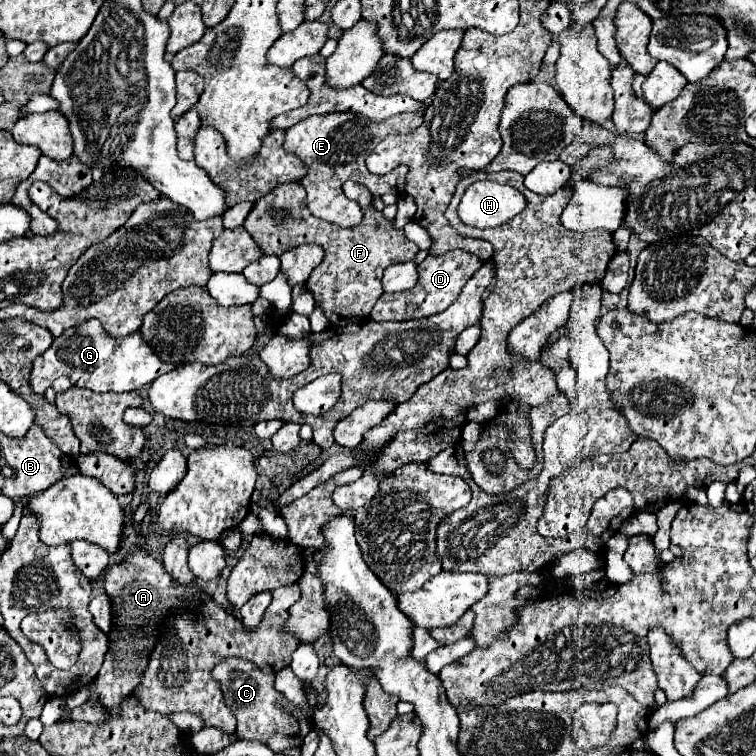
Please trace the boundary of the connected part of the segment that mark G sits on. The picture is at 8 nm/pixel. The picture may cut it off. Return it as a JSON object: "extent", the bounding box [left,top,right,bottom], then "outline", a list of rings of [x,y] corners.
{"extent":[30,318,172,396],"outline":[[[90,318],[80,326],[64,330],[58,338],[54,338],[52,346],[44,352],[44,356],[34,358],[30,384],[38,396],[44,396],[58,376],[70,376],[74,386],[88,388],[94,392],[132,392],[152,382],[160,374],[170,372],[172,368],[172,364],[162,362],[152,352],[152,348],[140,338],[138,332],[114,338],[102,328],[100,320]]]}

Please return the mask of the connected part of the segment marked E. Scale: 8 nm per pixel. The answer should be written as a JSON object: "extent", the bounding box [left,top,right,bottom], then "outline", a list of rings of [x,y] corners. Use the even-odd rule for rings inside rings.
{"extent":[284,112,422,228],"outline":[[[342,112],[342,114],[326,114],[326,116],[312,116],[302,122],[298,122],[294,128],[286,130],[284,150],[298,156],[302,164],[306,166],[306,178],[300,178],[300,184],[306,190],[306,204],[310,212],[330,224],[338,224],[342,228],[354,228],[362,222],[360,206],[352,200],[348,200],[342,192],[342,184],[346,180],[354,180],[370,190],[374,196],[382,196],[386,192],[392,192],[394,196],[400,196],[404,192],[404,178],[406,178],[406,166],[398,166],[392,170],[392,174],[372,174],[366,168],[366,156],[374,150],[378,142],[382,142],[390,134],[410,134],[418,126],[422,126],[420,114],[398,114],[386,122],[366,122],[366,118],[358,118],[358,114]]]}

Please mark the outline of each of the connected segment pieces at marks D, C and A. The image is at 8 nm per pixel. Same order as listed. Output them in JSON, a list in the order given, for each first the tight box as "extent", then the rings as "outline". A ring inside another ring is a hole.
[{"extent":[370,250,482,320],"outline":[[[452,250],[442,256],[428,256],[424,262],[418,264],[418,282],[412,290],[406,292],[392,292],[392,294],[382,294],[376,306],[372,308],[370,318],[372,320],[412,320],[412,318],[424,318],[432,316],[438,312],[444,312],[460,294],[464,284],[482,268],[482,260],[476,258],[474,254],[462,252],[462,250]]]},{"extent":[210,656,304,752],"outline":[[[234,656],[218,662],[210,674],[220,684],[226,706],[234,712],[238,720],[236,726],[238,740],[258,740],[274,752],[284,752],[288,748],[298,748],[302,744],[304,738],[304,734],[300,734],[302,714],[292,702],[286,700],[284,694],[280,694],[274,688],[274,674],[264,674],[250,662],[244,662]]]},{"extent":[94,544,192,714],"outline":[[[140,544],[134,546],[126,560],[108,566],[102,572],[102,582],[104,590],[110,594],[114,602],[114,626],[108,634],[110,646],[100,674],[96,678],[94,690],[98,692],[100,702],[108,708],[108,712],[118,714],[122,698],[136,688],[142,670],[146,670],[150,650],[154,648],[158,636],[158,618],[166,618],[166,614],[172,614],[172,608],[184,606],[186,600],[192,596],[192,590],[172,588],[170,574],[166,574],[164,566],[150,558],[150,554],[146,554],[146,550]]]}]

